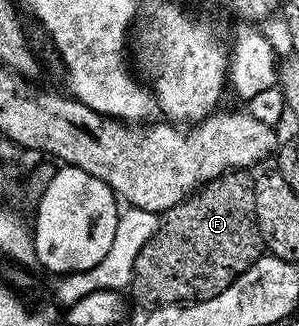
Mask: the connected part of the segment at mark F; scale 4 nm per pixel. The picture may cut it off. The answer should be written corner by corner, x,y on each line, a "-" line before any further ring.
246,171
226,172
212,184
200,188
198,193
183,204
169,210
159,221
159,229
137,258
135,277
129,289
130,295
146,310
174,308
189,304
202,304
204,300
217,298
223,291
246,274
265,255
260,221
251,220
255,212
255,184

